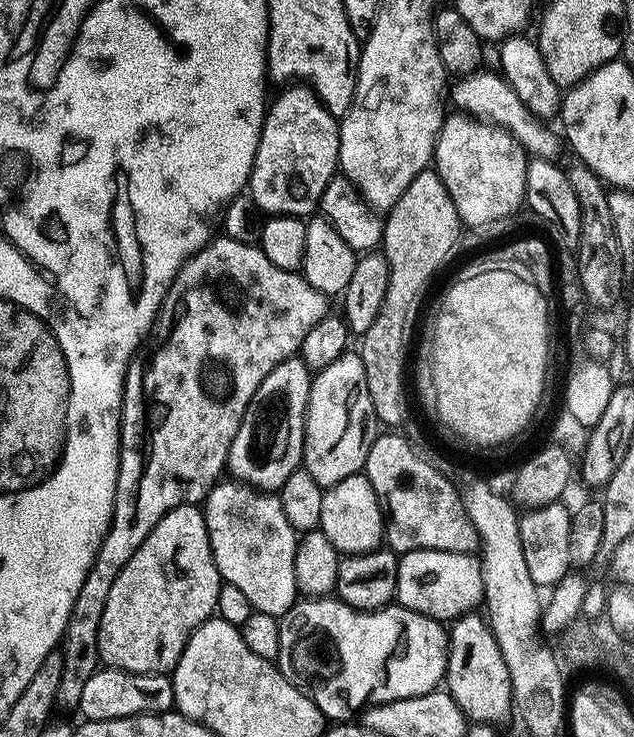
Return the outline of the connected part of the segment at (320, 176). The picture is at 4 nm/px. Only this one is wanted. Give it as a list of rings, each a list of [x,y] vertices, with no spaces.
[[[311,91],[284,92],[276,102],[276,109],[269,111],[260,131],[256,151],[256,164],[252,168],[250,195],[256,207],[264,214],[281,214],[308,218],[317,211],[322,190],[337,175],[340,162],[340,126],[337,117],[330,115]]]

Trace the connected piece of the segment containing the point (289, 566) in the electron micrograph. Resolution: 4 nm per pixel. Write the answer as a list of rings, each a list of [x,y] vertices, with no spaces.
[[[229,479],[217,483],[202,504],[221,581],[238,586],[255,611],[283,618],[298,599],[294,570],[298,533],[286,518],[279,495]]]

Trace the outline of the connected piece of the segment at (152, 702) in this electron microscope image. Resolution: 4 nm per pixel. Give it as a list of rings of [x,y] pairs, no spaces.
[[[101,666],[88,679],[78,701],[84,720],[113,720],[141,716],[144,712],[167,712],[175,705],[171,675],[163,672],[123,672],[120,668]]]

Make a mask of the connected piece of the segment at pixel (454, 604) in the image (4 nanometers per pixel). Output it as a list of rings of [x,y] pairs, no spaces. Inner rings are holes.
[[[414,550],[399,557],[398,582],[395,603],[423,616],[432,616],[441,622],[451,622],[457,616],[473,611],[475,604],[484,599],[484,583],[480,561],[466,552],[443,552],[442,550]]]

